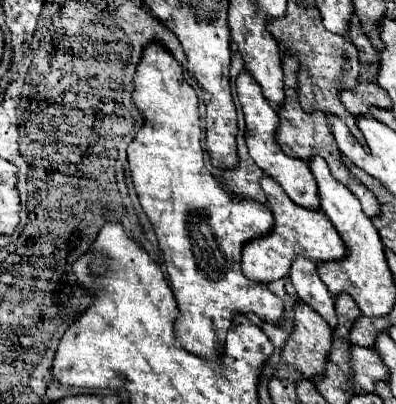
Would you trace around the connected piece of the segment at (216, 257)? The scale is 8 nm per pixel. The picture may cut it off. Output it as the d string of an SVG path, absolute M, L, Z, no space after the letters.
M160 41L148 43L142 51L142 59L136 65L134 73L132 101L144 115L144 125L136 133L134 141L128 145L128 163L140 205L158 237L166 273L172 283L172 293L178 303L178 319L174 321L174 331L184 349L198 353L206 361L218 363L234 313L256 313L262 321L270 323L278 323L282 317L282 301L272 291L268 291L266 285L250 281L238 265L242 245L254 237L268 233L274 225L274 219L266 205L254 199L230 195L230 191L224 189L218 179L212 177L204 167L196 91L184 81L182 65L168 49L164 49Z

